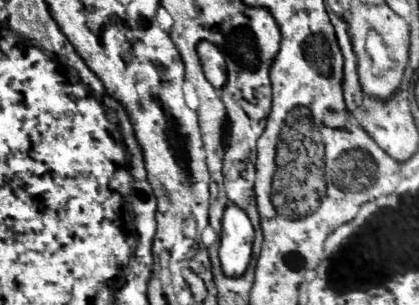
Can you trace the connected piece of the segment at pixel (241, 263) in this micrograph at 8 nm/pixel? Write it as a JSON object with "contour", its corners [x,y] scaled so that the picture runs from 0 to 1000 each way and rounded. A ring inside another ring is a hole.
{"contour":[[[551,672],[532,705],[527,810],[523,849],[527,882],[547,908],[575,908],[599,862],[599,803],[604,803],[604,738],[580,685]]]}

